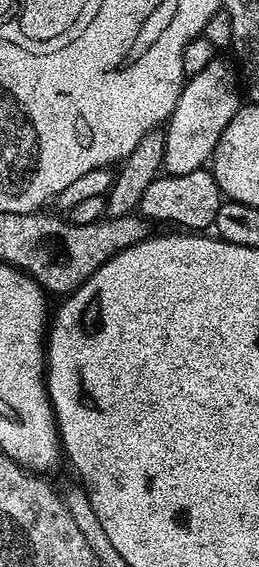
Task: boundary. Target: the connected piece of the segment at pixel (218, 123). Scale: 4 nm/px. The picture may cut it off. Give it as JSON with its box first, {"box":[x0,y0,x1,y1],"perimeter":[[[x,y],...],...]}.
{"box":[163,54,242,175],"perimeter":[[[218,54],[203,70],[198,70],[198,74],[187,77],[184,81],[184,88],[180,91],[172,116],[166,122],[166,154],[163,171],[167,175],[190,174],[194,170],[204,168],[212,159],[214,150],[218,146],[218,138],[222,138],[222,130],[230,126],[230,118],[234,118],[234,114],[238,114],[242,106],[242,80],[238,75],[237,65],[224,56],[227,55]]]}

